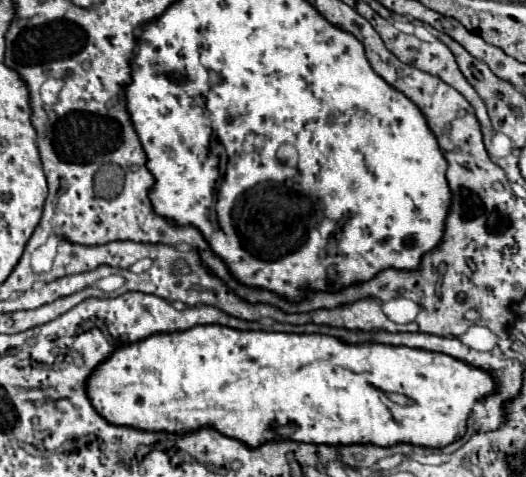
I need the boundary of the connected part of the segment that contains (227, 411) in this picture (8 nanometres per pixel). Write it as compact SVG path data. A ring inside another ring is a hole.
M198 325L194 329L186 329L186 333L154 333L154 337L146 337L146 341L138 341L138 345L122 345L116 349L90 377L86 379L86 395L94 405L96 413L110 421L110 425L126 425L132 429L150 429L152 433L190 433L190 429L202 429L202 425L214 425L218 433L226 433L226 437L234 437L242 441L246 447L256 449L266 441L274 441L274 437L290 437L290 441L310 441L314 445L382 445L394 447L400 443L410 443L428 449L440 449L456 439L466 435L466 423L472 415L474 403L486 399L494 393L498 385L494 385L494 377L486 373L486 369L474 369L474 365L466 365L466 361L458 361L446 353L434 353L426 349L410 349L410 347L392 347L392 345L346 345L328 335L294 335L294 333L266 333L266 331L238 331L222 325ZM392 395L404 395L410 401L398 403Z

